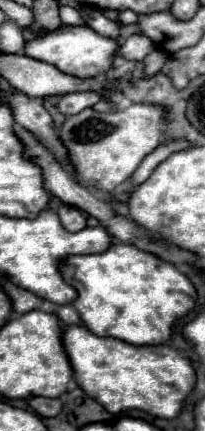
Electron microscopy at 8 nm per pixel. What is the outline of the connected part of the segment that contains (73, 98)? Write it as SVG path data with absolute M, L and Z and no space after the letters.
M78 91L78 93L68 93L68 95L62 95L60 103L58 103L58 109L60 113L64 113L66 117L70 115L76 115L78 111L84 111L88 107L94 107L98 101L102 99L102 95L94 93L94 91Z

